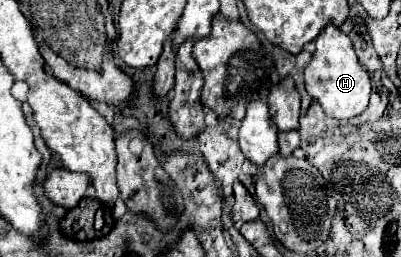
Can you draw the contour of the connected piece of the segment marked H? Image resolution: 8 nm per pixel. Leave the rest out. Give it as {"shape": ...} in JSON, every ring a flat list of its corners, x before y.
{"shape":[[328,25,316,37,316,51,312,55,310,65,304,71,306,91,318,101,328,117,350,119,360,115,368,107,370,99,370,77,368,71,360,65,358,55,352,47,348,35,344,35,338,27]]}

